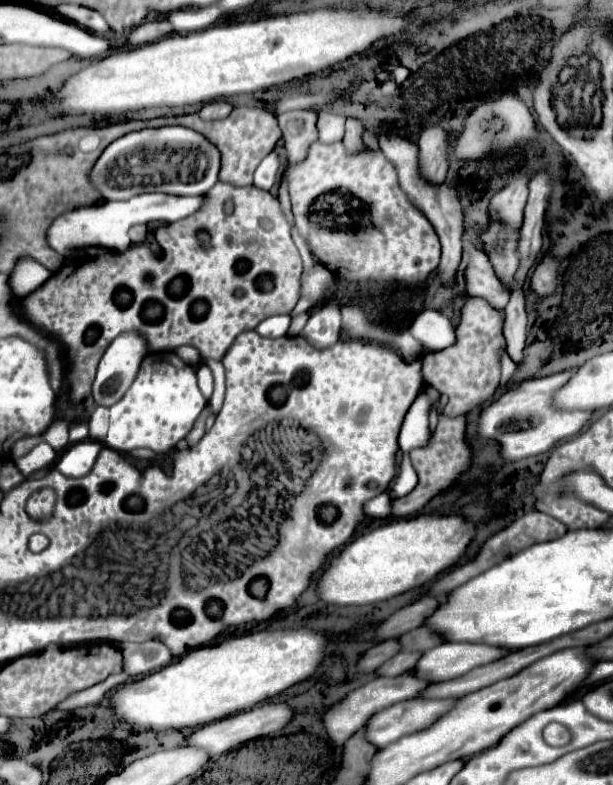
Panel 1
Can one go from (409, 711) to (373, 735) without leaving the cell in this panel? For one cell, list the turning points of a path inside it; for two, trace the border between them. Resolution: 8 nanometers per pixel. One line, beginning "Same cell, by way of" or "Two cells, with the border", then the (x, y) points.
Same cell, by way of (393, 730)

